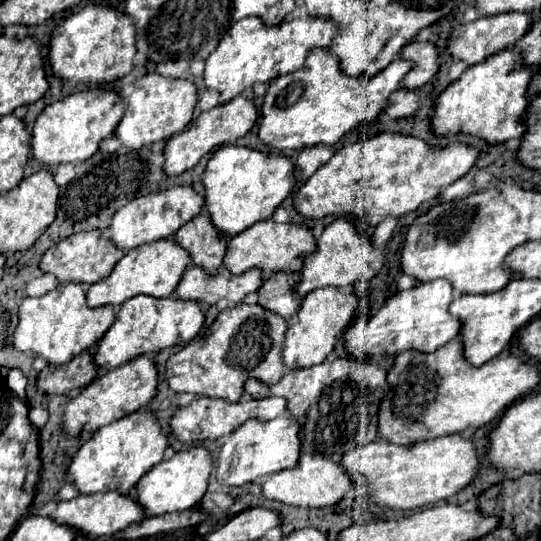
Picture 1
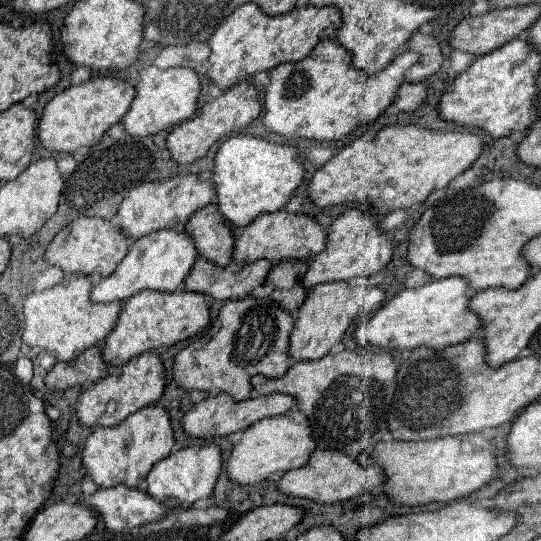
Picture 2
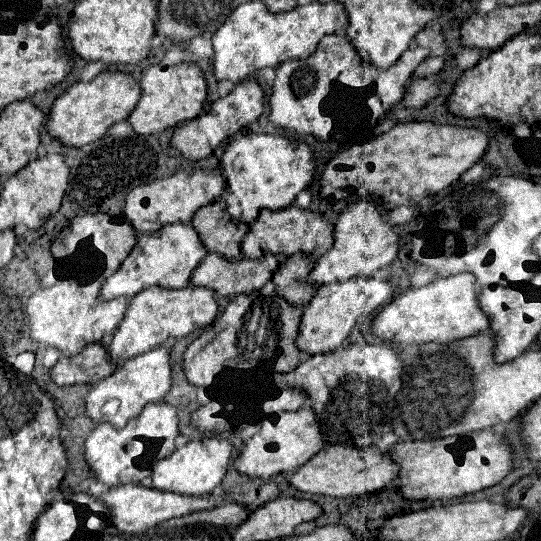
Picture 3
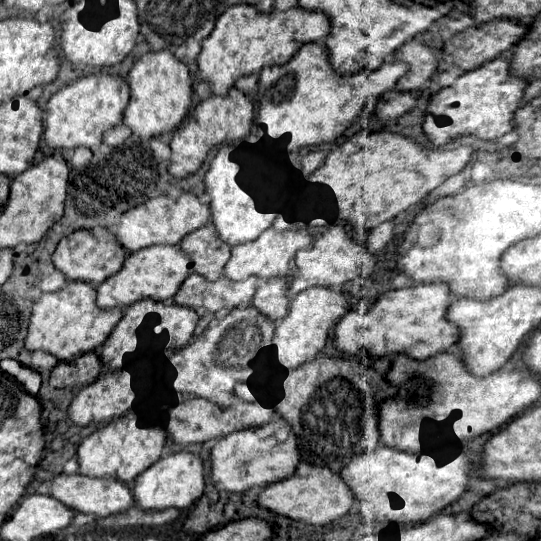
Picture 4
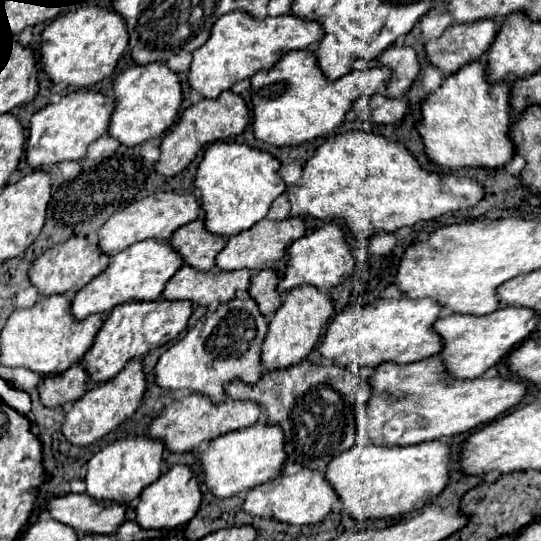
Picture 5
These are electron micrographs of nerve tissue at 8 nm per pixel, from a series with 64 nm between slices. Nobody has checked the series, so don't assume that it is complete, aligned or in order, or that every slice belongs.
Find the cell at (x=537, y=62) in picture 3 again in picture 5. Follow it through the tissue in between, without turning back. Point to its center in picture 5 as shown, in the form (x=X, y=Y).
(x=470, y=124)

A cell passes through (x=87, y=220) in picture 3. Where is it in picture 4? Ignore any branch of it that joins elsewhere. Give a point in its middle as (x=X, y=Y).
(x=92, y=257)

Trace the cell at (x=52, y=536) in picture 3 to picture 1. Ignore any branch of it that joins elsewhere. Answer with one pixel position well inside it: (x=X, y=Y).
(x=36, y=538)

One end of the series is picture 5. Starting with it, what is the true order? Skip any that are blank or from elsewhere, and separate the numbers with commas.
5, 4, 1, 2, 3

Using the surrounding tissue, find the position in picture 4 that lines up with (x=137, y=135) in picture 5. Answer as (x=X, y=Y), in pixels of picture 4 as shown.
(x=144, y=131)

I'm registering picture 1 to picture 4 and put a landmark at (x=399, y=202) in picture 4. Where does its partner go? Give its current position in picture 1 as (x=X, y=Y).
(x=399, y=206)

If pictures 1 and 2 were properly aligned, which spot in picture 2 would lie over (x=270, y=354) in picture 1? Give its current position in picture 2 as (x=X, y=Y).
(x=268, y=352)

